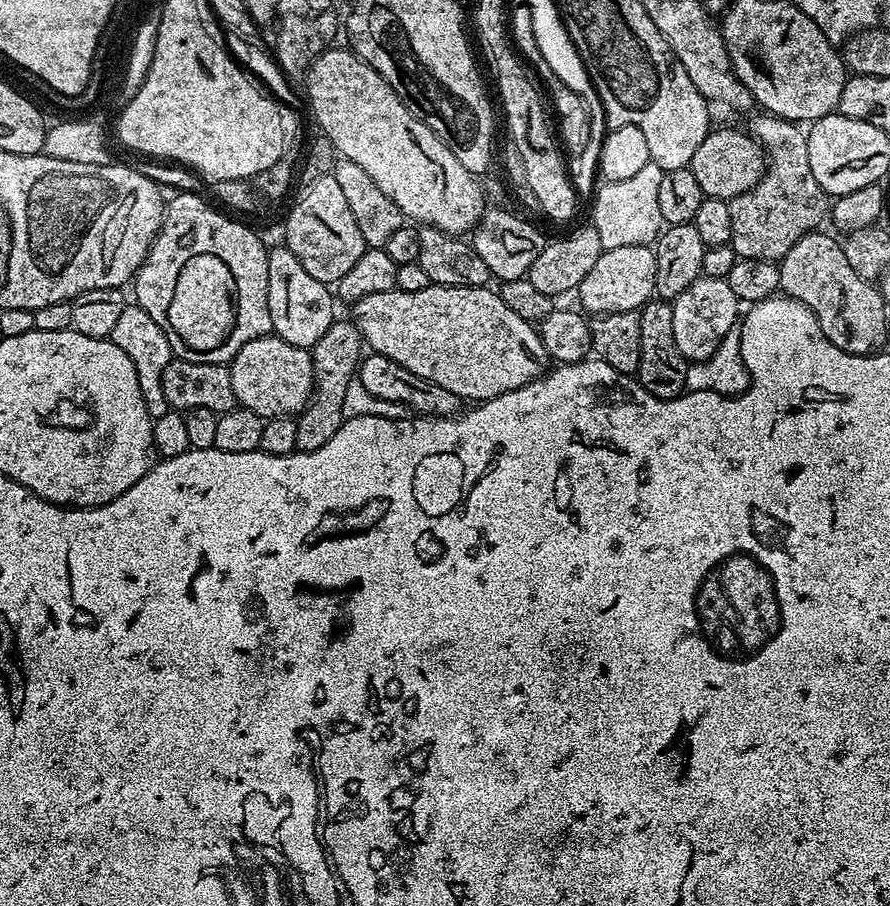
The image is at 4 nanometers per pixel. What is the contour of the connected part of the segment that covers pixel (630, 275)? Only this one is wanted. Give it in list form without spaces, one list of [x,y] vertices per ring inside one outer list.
[[[649,245],[619,246],[601,252],[590,274],[582,278],[578,289],[583,311],[592,314],[635,312],[653,299],[656,290],[656,254]]]

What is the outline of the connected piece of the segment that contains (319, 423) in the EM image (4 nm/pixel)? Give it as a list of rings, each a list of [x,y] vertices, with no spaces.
[[[333,319],[330,330],[318,338],[318,342],[312,349],[312,369],[314,370],[314,382],[312,383],[312,397],[308,405],[295,417],[298,426],[297,449],[301,452],[318,450],[318,446],[326,446],[334,434],[344,424],[344,403],[346,402],[346,390],[350,382],[357,379],[358,369],[362,359],[362,353],[366,345],[355,323],[351,319]]]

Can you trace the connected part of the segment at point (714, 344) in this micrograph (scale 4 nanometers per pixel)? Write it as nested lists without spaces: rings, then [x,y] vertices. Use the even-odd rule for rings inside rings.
[[[701,274],[699,278],[676,299],[671,301],[674,322],[674,342],[677,350],[685,361],[695,362],[705,360],[718,350],[722,338],[730,334],[730,330],[737,327],[738,317],[742,312],[742,302],[730,290],[727,279],[719,280]]]

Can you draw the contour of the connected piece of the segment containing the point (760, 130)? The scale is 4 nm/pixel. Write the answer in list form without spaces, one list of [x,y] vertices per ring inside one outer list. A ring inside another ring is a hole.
[[[759,115],[751,117],[750,132],[760,141],[760,147],[766,150],[766,167],[762,179],[749,192],[738,194],[728,201],[731,246],[739,259],[778,262],[790,246],[798,242],[798,238],[821,227],[820,219],[826,216],[826,194],[810,171],[805,129],[799,123],[783,120],[781,116]]]

